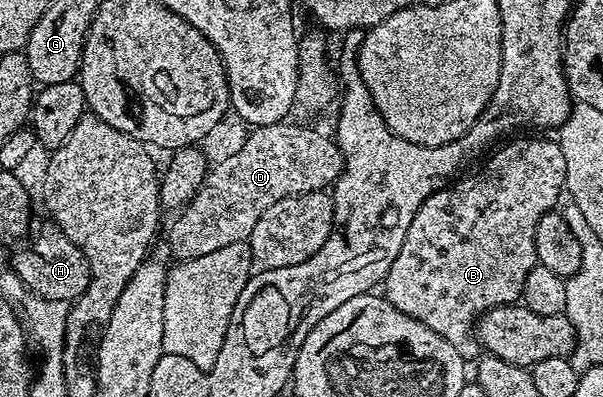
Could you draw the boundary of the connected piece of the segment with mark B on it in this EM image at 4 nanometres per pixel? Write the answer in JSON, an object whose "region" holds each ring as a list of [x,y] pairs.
{"region":[[[534,134],[531,140],[514,140],[511,144],[504,145],[479,172],[474,172],[471,176],[466,177],[463,175],[447,184],[445,188],[441,188],[439,192],[432,193],[422,203],[420,210],[416,210],[416,218],[412,218],[412,226],[408,226],[408,234],[404,234],[404,246],[400,246],[400,254],[396,254],[396,262],[392,262],[386,275],[384,295],[390,304],[396,306],[396,310],[400,310],[404,314],[416,318],[424,326],[428,326],[428,330],[440,334],[440,338],[444,338],[452,346],[456,346],[456,350],[463,358],[479,355],[480,345],[476,335],[476,325],[488,309],[499,308],[505,304],[516,304],[521,301],[524,278],[528,278],[528,270],[532,270],[534,265],[538,263],[536,258],[536,222],[540,222],[540,218],[544,218],[544,214],[555,211],[556,205],[559,203],[558,195],[563,195],[566,187],[564,150],[560,150],[557,139],[541,140],[538,136],[541,135]]]}

